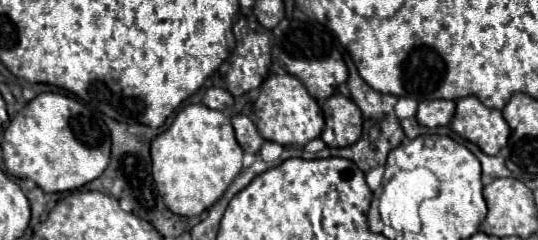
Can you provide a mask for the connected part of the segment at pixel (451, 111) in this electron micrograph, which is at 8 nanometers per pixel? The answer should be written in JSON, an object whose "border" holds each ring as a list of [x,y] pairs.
{"border":[[[427,99],[419,103],[417,109],[417,121],[425,127],[441,127],[449,125],[449,121],[455,115],[455,101],[445,101],[445,99]]]}

